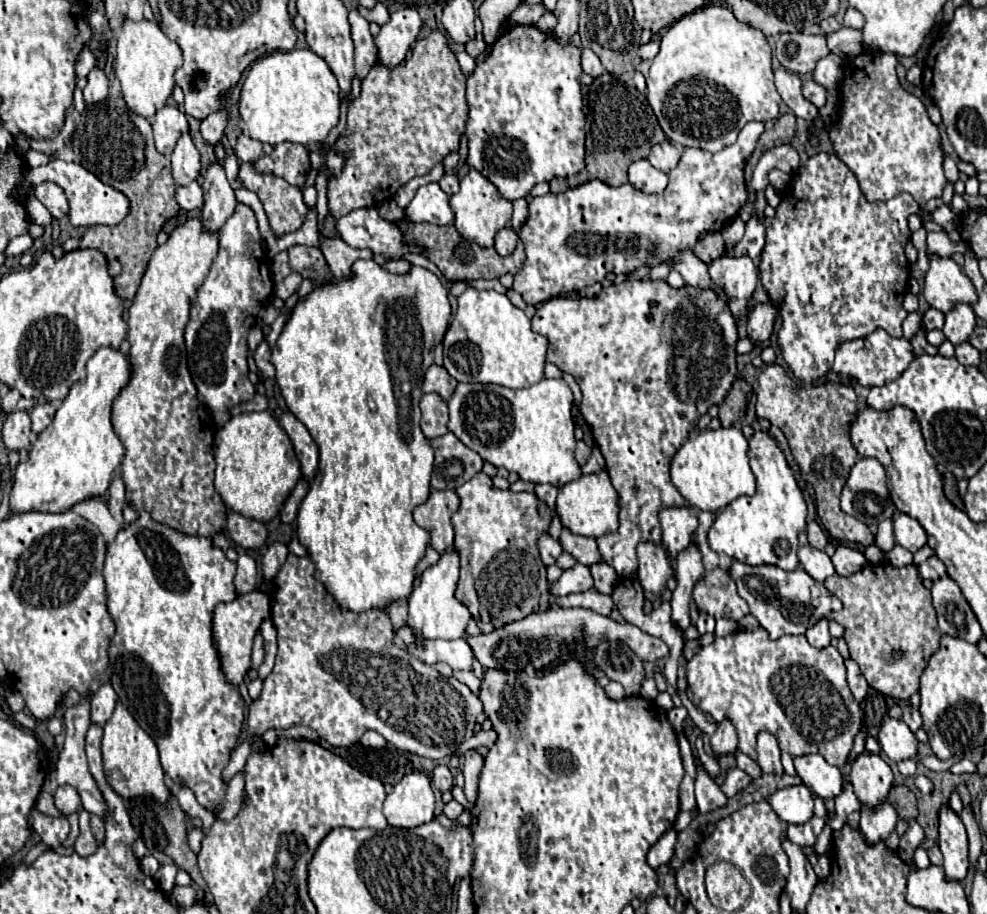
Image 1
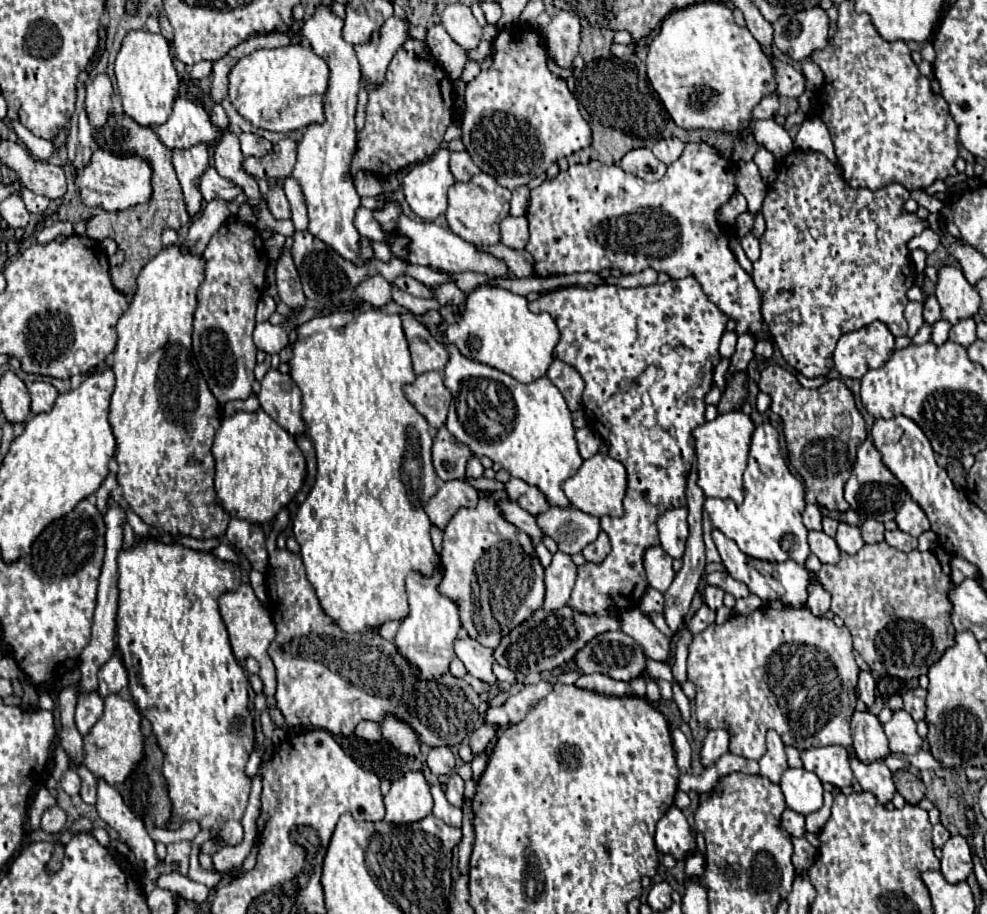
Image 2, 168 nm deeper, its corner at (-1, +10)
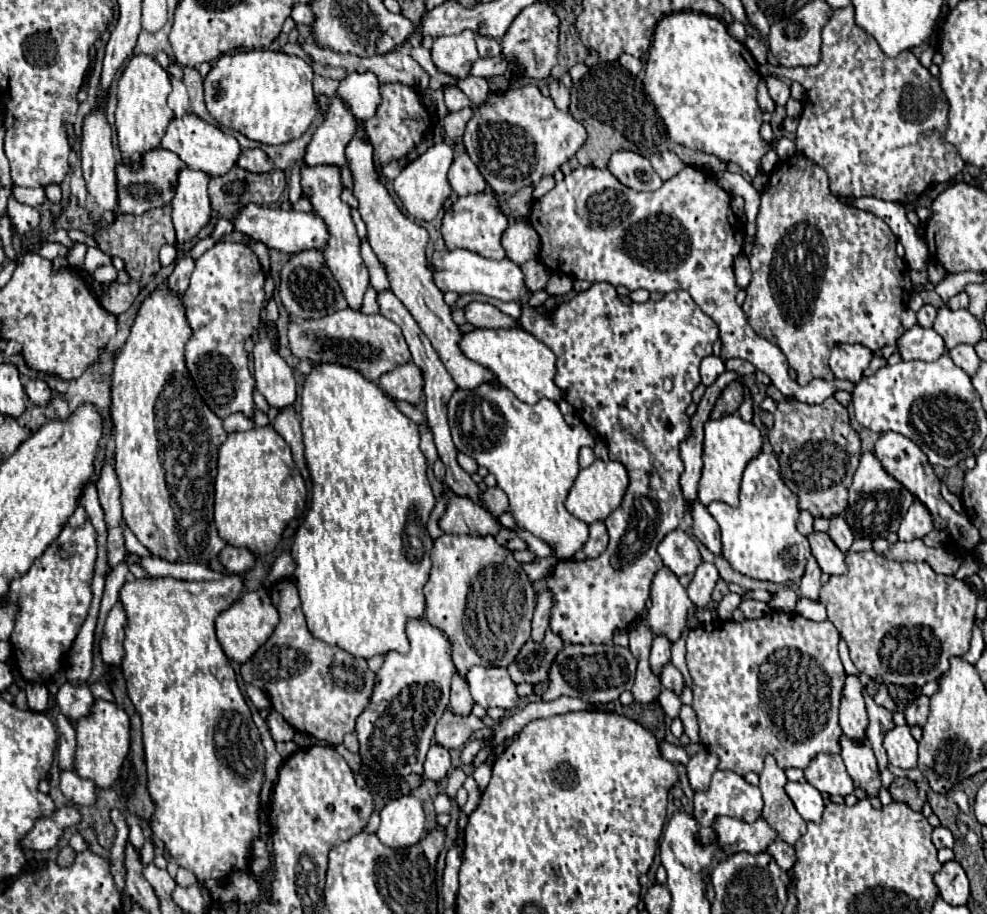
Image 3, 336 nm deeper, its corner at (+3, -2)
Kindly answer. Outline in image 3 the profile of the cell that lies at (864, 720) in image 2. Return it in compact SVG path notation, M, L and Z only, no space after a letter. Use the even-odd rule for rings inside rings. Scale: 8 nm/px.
M855 674L845 676L843 694L841 694L841 708L839 708L839 724L849 738L861 738L865 742L865 726L869 724L865 702L863 702L863 682Z

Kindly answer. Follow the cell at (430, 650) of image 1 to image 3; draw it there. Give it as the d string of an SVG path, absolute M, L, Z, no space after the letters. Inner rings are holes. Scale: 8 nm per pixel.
M473 666L473 670L469 670L467 674L467 684L471 688L473 702L483 708L497 706L505 710L515 710L521 702L507 668Z

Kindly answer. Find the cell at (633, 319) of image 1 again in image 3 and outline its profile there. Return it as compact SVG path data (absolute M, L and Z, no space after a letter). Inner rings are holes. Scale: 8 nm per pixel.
M595 282L591 284L589 290L585 292L579 292L575 294L569 302L557 306L551 314L537 314L533 308L523 308L523 316L519 318L523 328L529 330L535 338L539 338L541 342L545 342L557 356L557 376L555 376L555 382L557 386L563 390L563 396L565 400L577 410L579 418L589 426L589 428L595 428L599 432L599 438L609 446L609 458L611 460L619 460L621 464L625 464L627 472L629 472L629 488L627 488L627 494L619 506L619 510L615 510L613 514L609 514L607 518L607 530L609 530L609 546L605 548L603 554L599 554L597 558L587 558L587 560L559 560L557 566L553 568L553 572L543 578L543 580L537 580L533 582L533 590L539 594L543 592L545 588L551 592L553 596L553 608L551 608L551 616L549 616L549 628L551 632L559 634L563 644L609 644L615 630L627 630L635 620L639 620L645 612L645 602L649 598L649 586L653 582L653 576L657 570L663 568L663 562L657 554L657 546L659 542L679 526L681 518L685 516L685 500L683 500L683 494L681 494L681 486L679 486L679 476L681 476L681 470L683 470L683 462L681 462L681 456L679 456L679 444L681 440L687 438L689 434L689 416L685 414L685 408L691 404L691 392L695 390L695 386L701 382L699 378L699 362L711 354L711 348L713 348L713 342L719 338L719 330L717 330L717 324L693 302L693 298L689 296L689 292L685 290L673 290L669 294L663 296L661 302L653 302L653 300L647 300L645 304L623 304L615 292L615 286L611 286L609 282ZM659 400L659 404L655 404ZM655 404L655 422L651 418L651 406Z

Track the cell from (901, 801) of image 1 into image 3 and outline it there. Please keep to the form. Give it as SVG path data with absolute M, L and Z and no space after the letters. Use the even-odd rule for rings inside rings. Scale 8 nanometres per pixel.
M895 778L895 782L891 784L889 792L891 792L893 800L905 802L907 806L911 806L917 812L921 812L923 804L925 804L925 798L919 794L915 782L911 782L909 778Z

